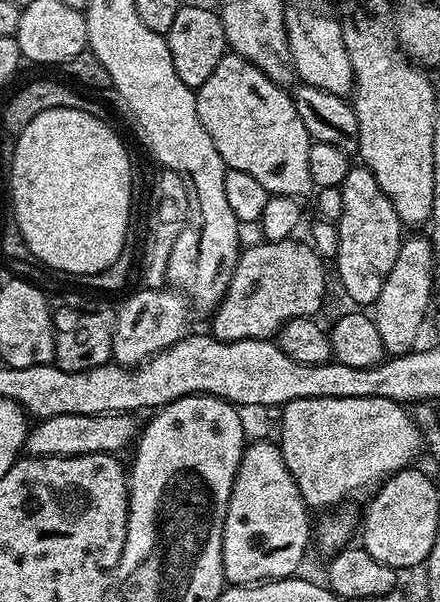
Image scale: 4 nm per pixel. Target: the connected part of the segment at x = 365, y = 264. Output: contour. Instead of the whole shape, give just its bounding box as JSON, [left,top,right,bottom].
[334,166,402,309]

